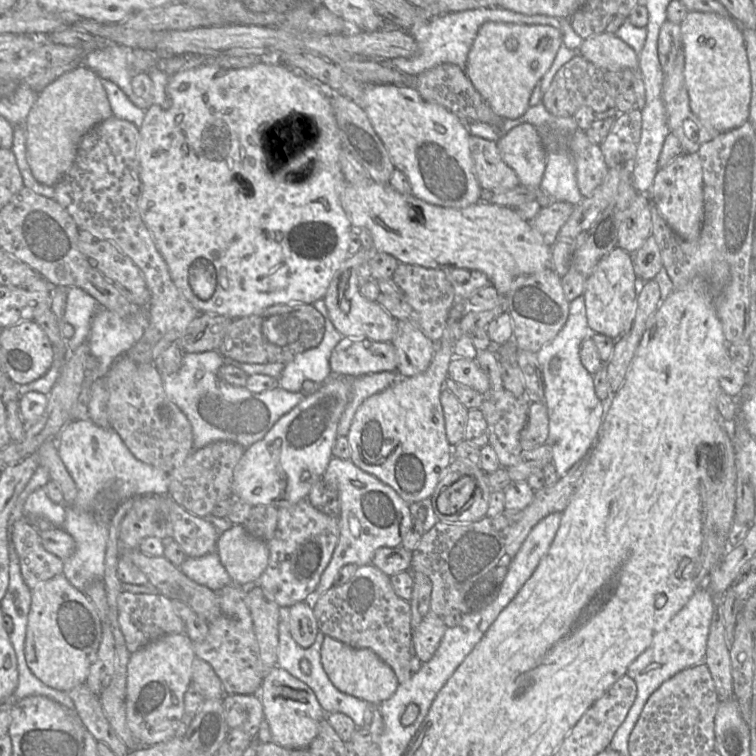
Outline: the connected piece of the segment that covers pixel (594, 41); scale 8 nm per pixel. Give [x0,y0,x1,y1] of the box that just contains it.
[578,32,639,70]

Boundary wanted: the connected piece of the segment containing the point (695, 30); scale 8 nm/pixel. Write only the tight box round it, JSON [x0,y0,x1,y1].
[680,11,751,132]

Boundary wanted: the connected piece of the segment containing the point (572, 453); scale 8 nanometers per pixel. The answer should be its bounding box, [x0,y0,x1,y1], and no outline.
[537,295,603,478]

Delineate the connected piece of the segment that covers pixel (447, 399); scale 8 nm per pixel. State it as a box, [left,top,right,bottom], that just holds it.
[440,388,469,446]

